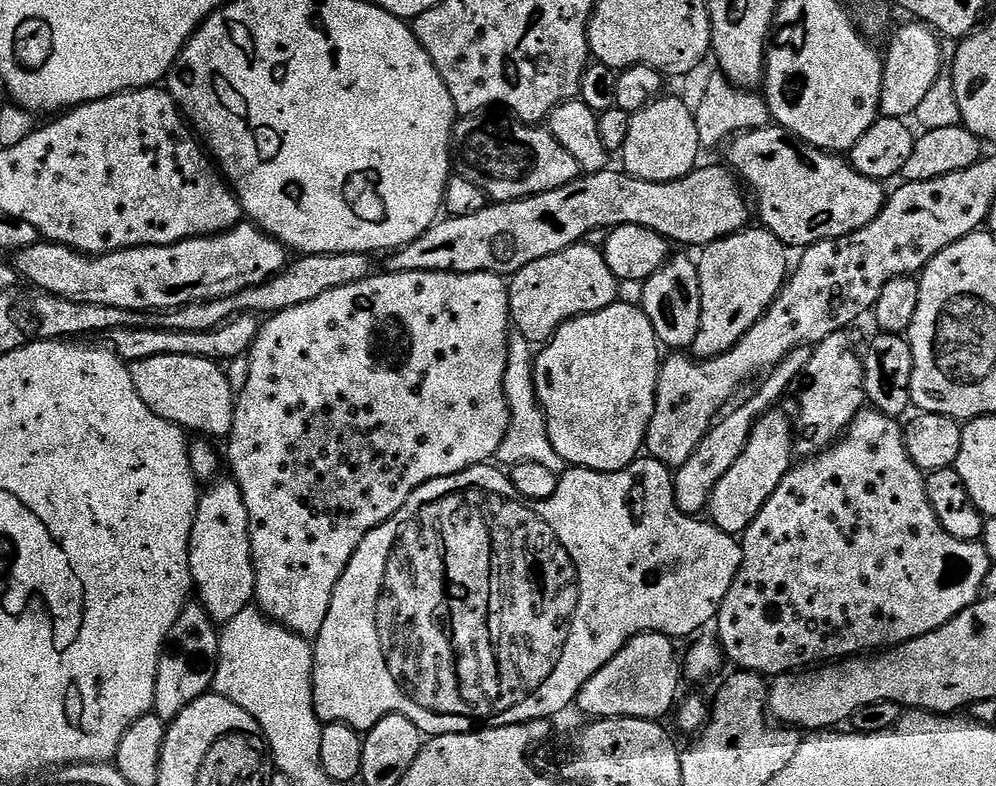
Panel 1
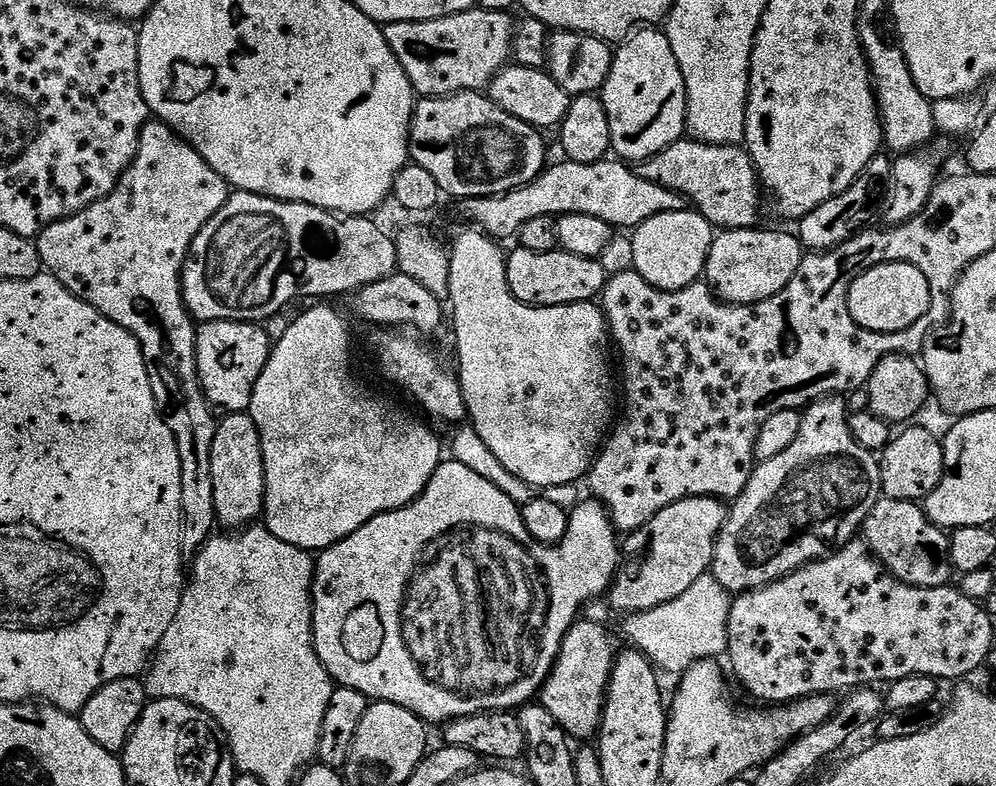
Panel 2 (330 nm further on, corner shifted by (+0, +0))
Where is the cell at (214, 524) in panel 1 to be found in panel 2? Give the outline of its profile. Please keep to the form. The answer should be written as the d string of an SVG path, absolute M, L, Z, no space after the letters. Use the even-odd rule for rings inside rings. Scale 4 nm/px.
M229 412L216 425L214 446L210 450L210 474L214 478L214 510L217 521L228 530L243 530L261 519L264 510L264 459L260 432L247 412Z

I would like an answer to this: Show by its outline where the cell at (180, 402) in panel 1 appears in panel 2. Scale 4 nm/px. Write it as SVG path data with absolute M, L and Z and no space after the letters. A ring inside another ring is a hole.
M210 320L201 323L196 329L196 361L198 362L198 378L204 391L204 397L208 399L213 409L229 412L247 412L250 406L250 398L254 394L254 386L262 374L262 370L268 361L268 355L272 353L274 344L263 332L261 325L247 320Z

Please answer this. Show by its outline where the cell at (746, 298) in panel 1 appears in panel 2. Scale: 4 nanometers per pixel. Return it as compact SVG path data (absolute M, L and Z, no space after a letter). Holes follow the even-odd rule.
M759 227L755 228L734 228L724 230L713 239L708 255L708 267L706 269L706 280L713 292L725 304L754 305L766 298L774 298L774 294L781 292L794 278L798 266L804 260L806 249L800 243L799 235L788 232L760 232Z

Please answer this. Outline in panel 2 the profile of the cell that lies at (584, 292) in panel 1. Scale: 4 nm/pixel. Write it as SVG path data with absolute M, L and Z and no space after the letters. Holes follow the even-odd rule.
M519 246L513 247L513 252L509 251L506 256L506 267L508 269L508 285L512 291L512 296L518 298L518 302L529 304L531 308L549 308L550 306L566 306L567 304L586 304L595 301L600 293L604 290L604 285L607 284L609 275L604 272L603 266L600 264L599 259L591 256L579 256L578 254L570 254L563 250L557 250L550 254L534 254L534 250L526 250Z

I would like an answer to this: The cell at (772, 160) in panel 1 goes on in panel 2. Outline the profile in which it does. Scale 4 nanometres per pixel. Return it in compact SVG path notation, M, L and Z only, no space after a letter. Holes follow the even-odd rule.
M682 138L654 158L641 160L634 170L646 182L674 190L701 216L720 230L755 228L760 216L762 185L754 162L743 147L735 144L703 144L695 138Z

